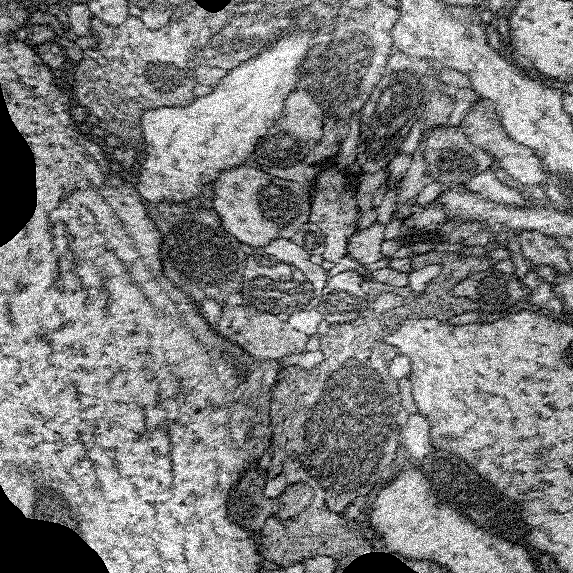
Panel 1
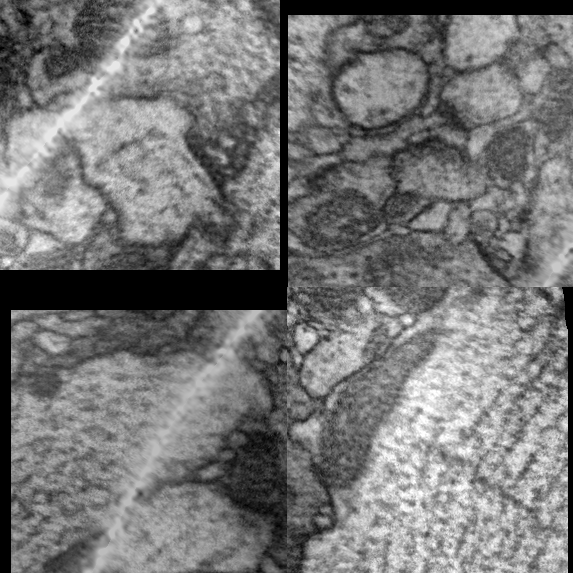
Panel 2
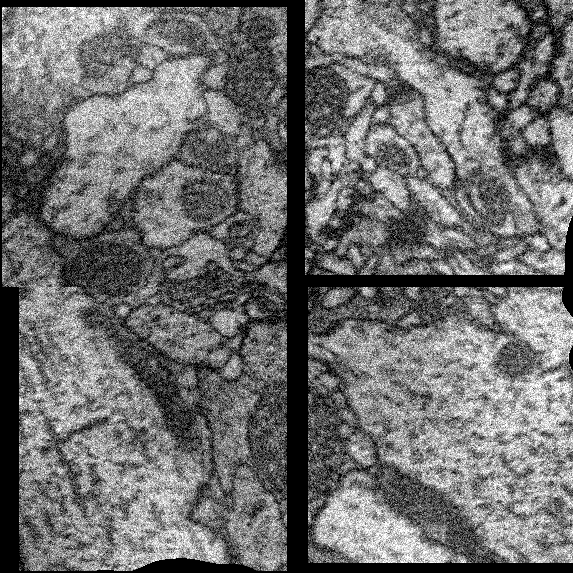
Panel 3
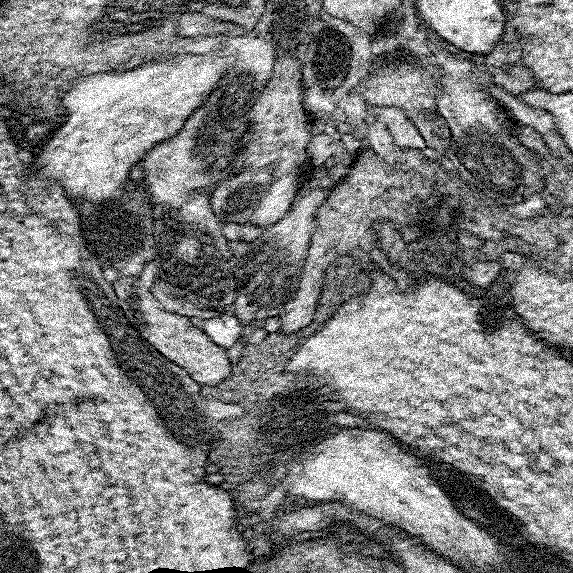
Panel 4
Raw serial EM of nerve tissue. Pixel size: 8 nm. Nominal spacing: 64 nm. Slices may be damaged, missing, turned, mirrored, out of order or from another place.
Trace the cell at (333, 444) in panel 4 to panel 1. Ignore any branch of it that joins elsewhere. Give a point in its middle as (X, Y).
(404, 512)

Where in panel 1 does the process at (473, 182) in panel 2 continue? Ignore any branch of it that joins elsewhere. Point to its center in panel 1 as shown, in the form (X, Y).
(480, 124)

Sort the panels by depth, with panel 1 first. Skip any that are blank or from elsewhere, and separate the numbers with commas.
1, 3, 4, 2

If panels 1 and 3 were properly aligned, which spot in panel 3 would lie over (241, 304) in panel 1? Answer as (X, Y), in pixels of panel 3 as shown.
(154, 307)

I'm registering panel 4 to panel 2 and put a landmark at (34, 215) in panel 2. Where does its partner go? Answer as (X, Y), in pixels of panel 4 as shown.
(215, 167)

